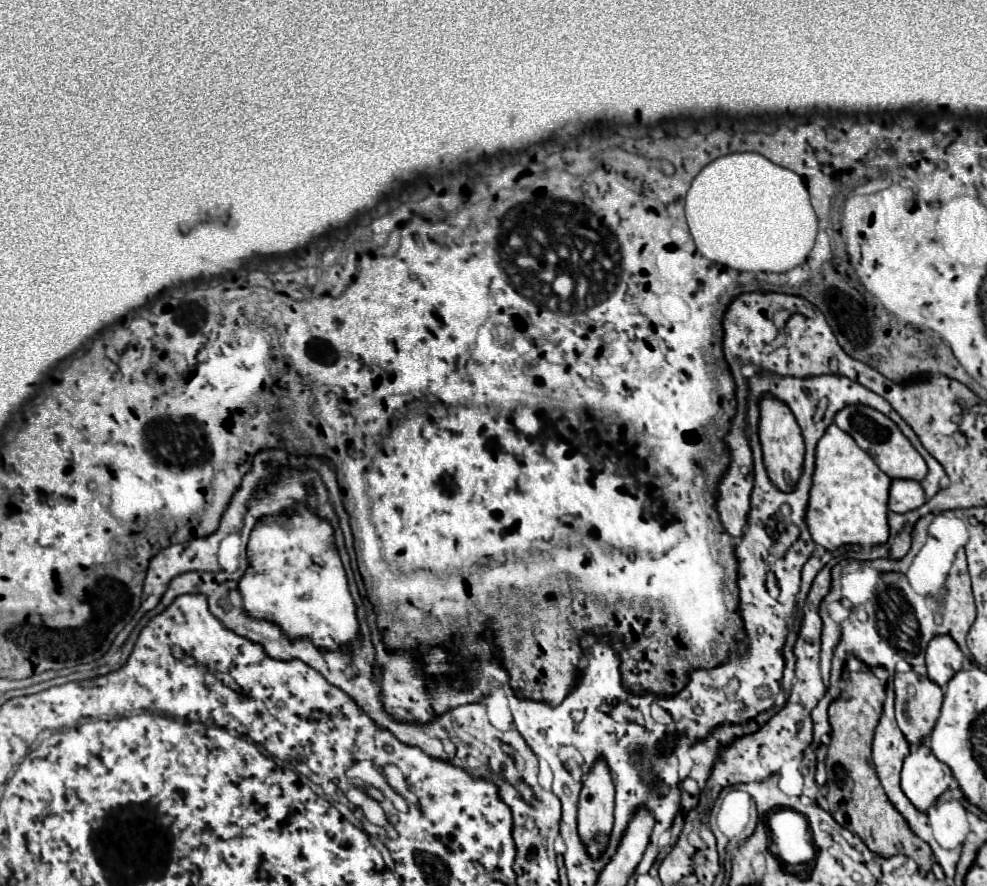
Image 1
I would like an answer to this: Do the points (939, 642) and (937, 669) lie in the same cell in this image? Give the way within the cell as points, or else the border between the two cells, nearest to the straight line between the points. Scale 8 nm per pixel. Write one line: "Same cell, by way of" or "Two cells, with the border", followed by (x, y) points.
Same cell, by way of (934, 656)

